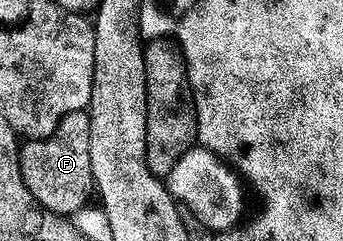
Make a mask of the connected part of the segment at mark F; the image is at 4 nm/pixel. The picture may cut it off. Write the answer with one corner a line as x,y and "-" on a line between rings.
85,110
72,111
63,116
53,134
46,138
31,138
21,142
19,168
23,172
23,184
42,209
53,214
71,216
86,205
85,198
95,190
91,172
91,128

